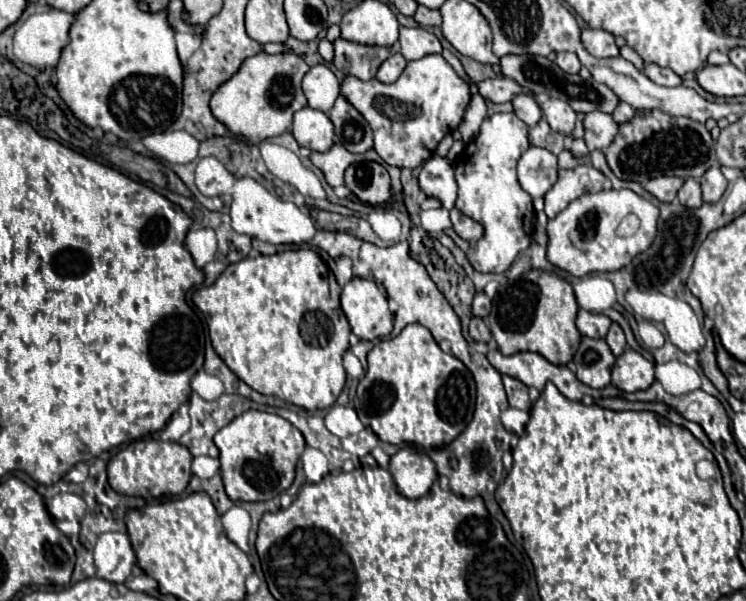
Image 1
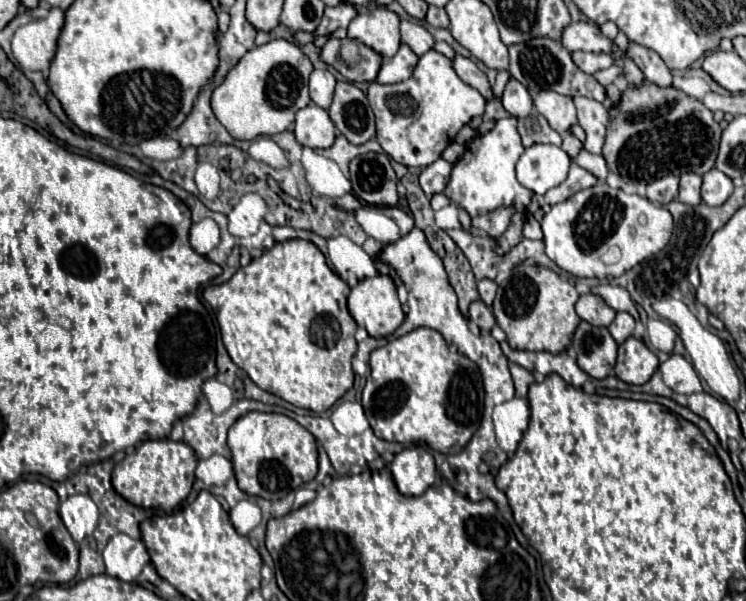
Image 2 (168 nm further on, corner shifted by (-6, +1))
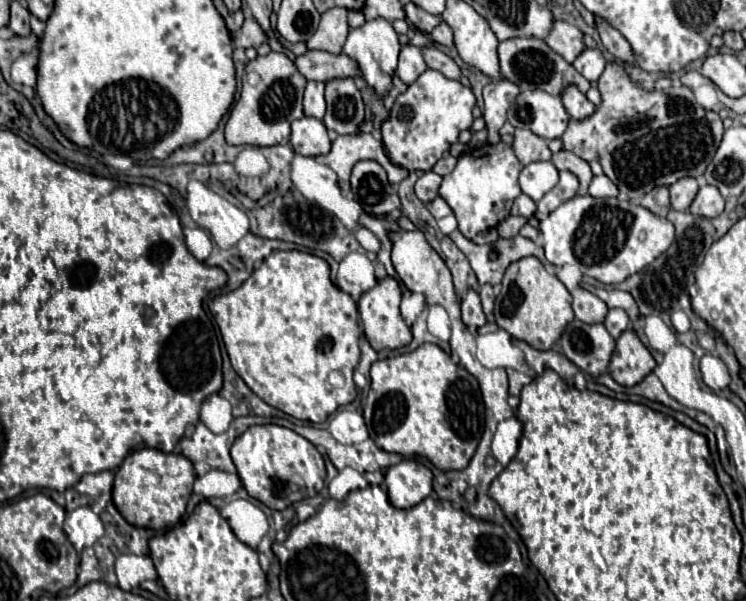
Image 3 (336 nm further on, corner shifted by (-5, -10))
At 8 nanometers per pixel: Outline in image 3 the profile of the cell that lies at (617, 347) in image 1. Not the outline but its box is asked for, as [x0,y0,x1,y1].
[603,309,629,337]

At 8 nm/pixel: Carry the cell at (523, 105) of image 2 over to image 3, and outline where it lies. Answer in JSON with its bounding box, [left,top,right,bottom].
[483,77,519,143]

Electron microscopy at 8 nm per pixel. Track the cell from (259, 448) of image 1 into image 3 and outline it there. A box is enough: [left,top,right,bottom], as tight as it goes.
[231,425,327,509]

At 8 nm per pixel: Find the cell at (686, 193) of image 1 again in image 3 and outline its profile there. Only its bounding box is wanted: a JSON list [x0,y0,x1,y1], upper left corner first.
[669,177,699,211]

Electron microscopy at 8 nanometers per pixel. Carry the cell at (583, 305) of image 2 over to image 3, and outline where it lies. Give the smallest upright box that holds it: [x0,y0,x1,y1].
[571,287,609,323]

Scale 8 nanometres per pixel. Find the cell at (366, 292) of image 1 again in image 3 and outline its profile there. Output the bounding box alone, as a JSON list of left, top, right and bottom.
[357,277,413,351]

